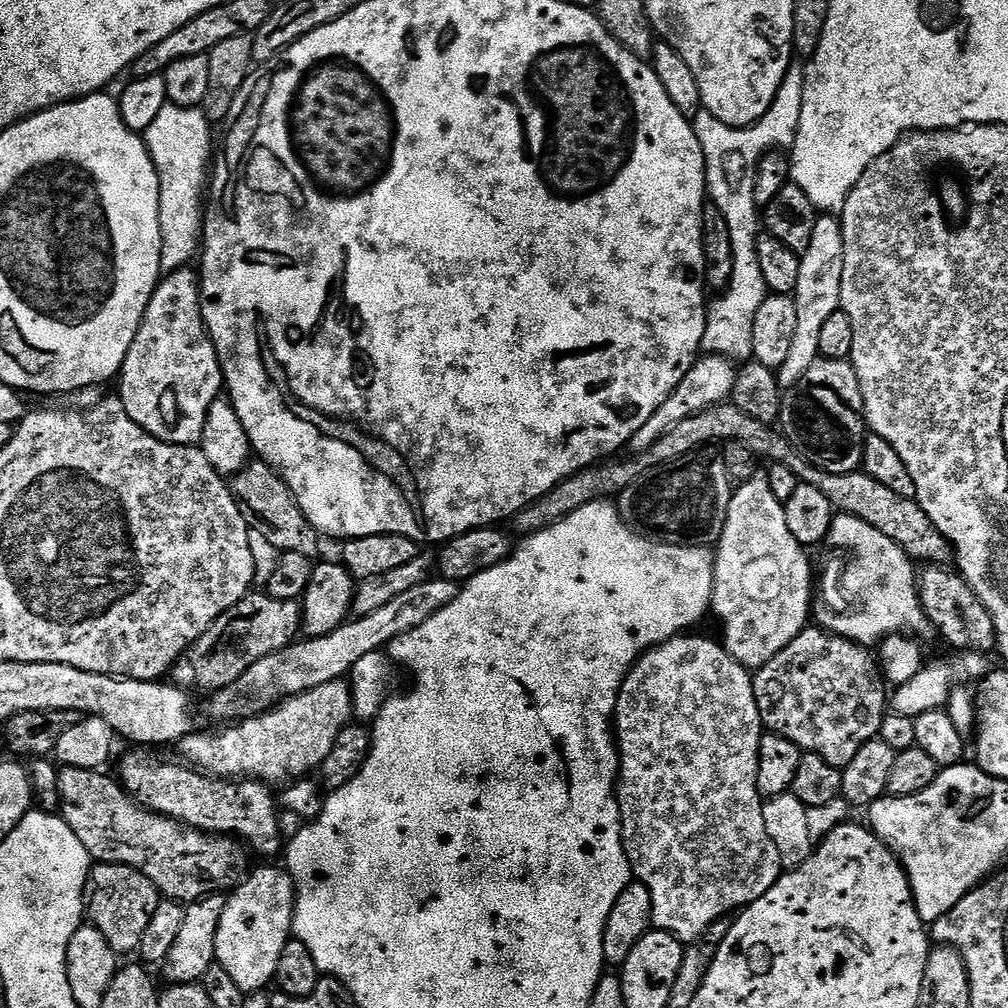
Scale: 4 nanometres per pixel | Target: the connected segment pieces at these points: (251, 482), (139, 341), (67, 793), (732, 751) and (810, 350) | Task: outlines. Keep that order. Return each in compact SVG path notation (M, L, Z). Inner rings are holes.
M259 458L253 459L231 477L230 487L234 502L249 529L262 534L262 538L266 538L266 542L270 542L270 546L274 546L277 553L309 551L314 529L296 505L296 500L284 479L269 464Z
M191 267L179 268L176 272L169 272L157 284L154 294L150 298L150 302L146 306L146 314L142 318L142 322L138 326L138 334L134 338L134 342L130 346L130 350L124 359L124 365L120 368L118 377L118 395L122 406L126 410L128 417L137 424L144 432L148 432L154 438L158 438L167 444L186 444L195 445L197 441L203 437L204 422L206 414L210 410L210 406L216 400L221 399L222 393L225 391L224 372L220 369L220 359L218 358L212 340L208 336L208 331L204 329L204 319L201 317L200 310L200 281L197 273Z
M61 767L56 777L59 811L93 861L130 866L154 882L161 897L181 902L223 893L241 879L245 849L235 839L185 828L175 820L149 812L113 777L111 780L104 774L91 768Z
M681 634L673 640L659 644L645 652L631 668L628 677L620 683L620 692L616 695L614 713L614 744L618 749L618 779L616 781L616 802L620 806L620 838L624 841L624 854L627 856L632 875L644 884L652 895L652 922L659 931L669 932L681 942L691 942L700 936L714 922L725 919L737 910L743 910L752 904L782 874L782 861L774 842L764 829L762 822L762 797L756 789L758 776L758 746L762 735L762 725L758 706L752 689L752 676L749 669L741 668L719 643L707 640L704 636Z
M820 214L816 217L814 234L808 248L800 256L798 286L794 293L798 322L794 325L794 338L790 341L790 352L778 369L778 383L781 389L787 390L800 381L802 374L820 356L818 337L826 318L840 307L840 278L842 276L842 258L844 257L844 239L839 219L832 214Z

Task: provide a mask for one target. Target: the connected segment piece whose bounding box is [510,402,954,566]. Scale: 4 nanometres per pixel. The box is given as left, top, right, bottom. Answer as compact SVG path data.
M731 402L715 404L678 422L670 431L662 434L662 438L658 438L645 452L632 458L636 460L613 459L611 462L600 462L591 468L583 468L581 472L575 472L570 478L566 478L561 484L542 494L542 498L527 504L517 516L513 516L510 521L510 528L513 528L511 531L517 537L523 538L546 530L551 524L564 520L582 506L592 504L595 500L615 497L623 488L630 486L630 482L634 482L640 473L647 472L649 468L657 468L659 464L665 464L683 456L691 456L697 450L703 449L700 448L703 444L746 446L746 450L750 450L753 456L757 458L765 456L768 464L788 466L799 483L809 484L822 490L822 494L830 498L832 507L837 513L860 518L862 522L874 526L874 530L886 534L886 538L890 538L890 542L900 547L908 555L909 560L913 562L921 560L921 565L924 566L948 566L953 563L952 544L926 518L922 506L915 500L902 498L902 494L894 494L894 490L882 486L882 482L874 482L874 478L867 476L863 470L846 474L826 474L818 470L798 455L783 432L758 422L758 418L750 418L750 414L742 414L742 410L738 410L738 406L734 406Z

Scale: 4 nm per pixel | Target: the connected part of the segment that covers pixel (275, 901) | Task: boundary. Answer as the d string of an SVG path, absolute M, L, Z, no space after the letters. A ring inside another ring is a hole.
M256 868L250 872L231 889L232 897L224 901L215 958L245 994L267 989L267 984L275 981L278 958L282 958L282 950L293 935L292 915L296 913L296 890L287 871Z

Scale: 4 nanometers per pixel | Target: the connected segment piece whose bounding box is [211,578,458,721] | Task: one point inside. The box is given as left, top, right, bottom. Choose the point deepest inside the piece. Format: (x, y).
(308, 662)

